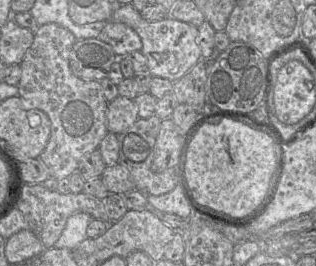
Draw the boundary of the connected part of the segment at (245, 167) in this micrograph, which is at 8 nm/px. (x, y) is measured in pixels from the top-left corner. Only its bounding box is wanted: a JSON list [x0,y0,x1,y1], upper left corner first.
[185,118,279,217]

